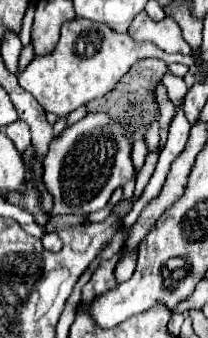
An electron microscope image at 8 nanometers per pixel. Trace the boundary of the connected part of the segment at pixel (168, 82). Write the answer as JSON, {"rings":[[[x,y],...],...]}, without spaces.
{"rings":[[[170,71],[164,75],[162,82],[164,83],[168,98],[175,106],[175,112],[183,105],[184,97],[188,91],[183,78],[174,76]]]}

